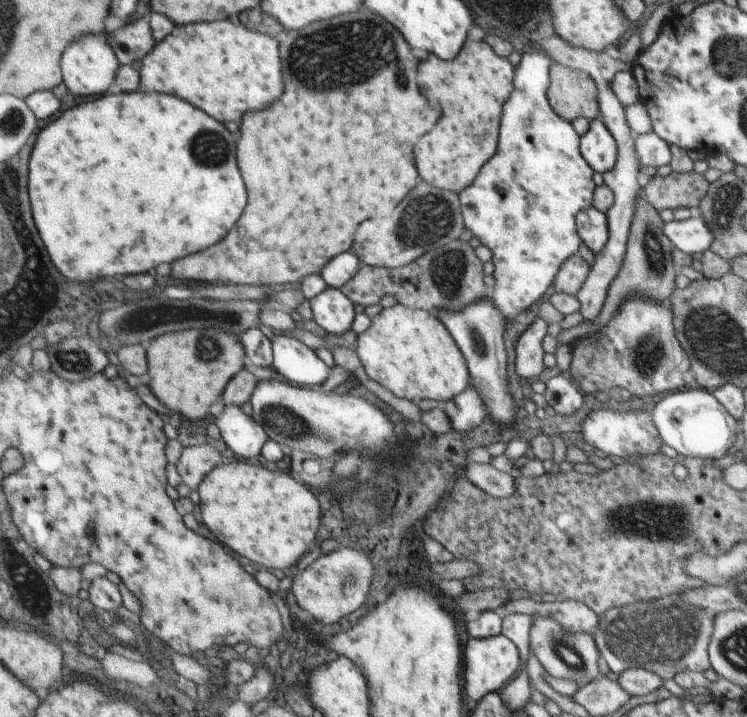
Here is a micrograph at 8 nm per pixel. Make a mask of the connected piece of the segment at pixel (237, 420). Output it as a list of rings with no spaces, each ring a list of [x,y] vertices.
[[[225,405],[215,424],[220,429],[221,438],[236,458],[260,460],[260,450],[270,438],[264,428],[260,428],[260,424],[256,424],[251,416],[244,414],[241,407]]]

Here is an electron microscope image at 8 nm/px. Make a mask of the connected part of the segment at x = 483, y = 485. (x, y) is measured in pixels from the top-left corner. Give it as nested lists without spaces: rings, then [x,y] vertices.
[[[464,462],[466,479],[494,498],[510,498],[516,492],[516,473],[505,473],[488,464]]]

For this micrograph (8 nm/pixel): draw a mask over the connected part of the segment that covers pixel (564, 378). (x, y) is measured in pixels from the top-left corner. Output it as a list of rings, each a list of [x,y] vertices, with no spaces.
[[[567,372],[553,376],[545,384],[544,399],[557,415],[570,416],[584,404],[583,393]]]

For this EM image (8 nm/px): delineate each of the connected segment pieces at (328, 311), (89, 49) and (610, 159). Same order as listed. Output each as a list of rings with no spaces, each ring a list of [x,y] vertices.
[[[326,287],[322,294],[309,299],[312,318],[326,334],[341,336],[351,328],[355,319],[354,303],[341,289]]]
[[[106,32],[100,34],[82,34],[70,44],[70,50],[66,50],[66,58],[61,58],[61,73],[66,74],[64,82],[68,94],[71,96],[104,96],[104,92],[112,86],[116,70],[121,68],[117,54],[114,52]]]
[[[590,121],[590,128],[580,137],[580,154],[594,172],[608,172],[614,168],[618,150],[612,134],[604,122]]]

